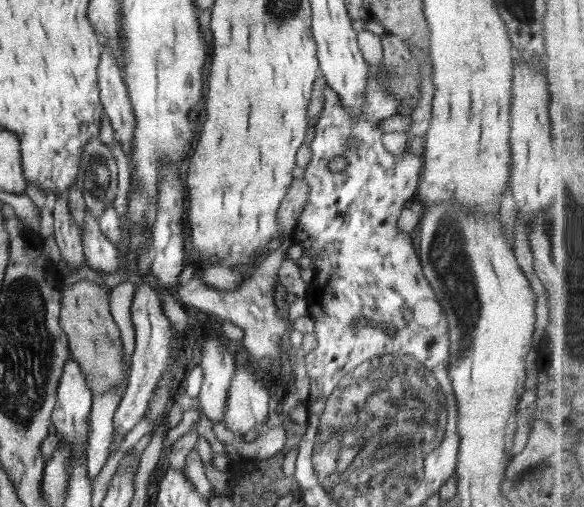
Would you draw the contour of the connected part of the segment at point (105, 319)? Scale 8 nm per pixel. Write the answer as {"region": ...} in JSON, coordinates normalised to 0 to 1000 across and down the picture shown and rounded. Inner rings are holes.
{"region":[[[149,552],[106,568],[101,639],[115,661],[120,698],[137,716],[139,728],[146,734],[149,759],[158,777],[178,777],[185,765],[202,761],[207,750],[212,753],[212,777],[221,738],[211,744],[211,684],[205,653],[188,617],[183,572]]]}

